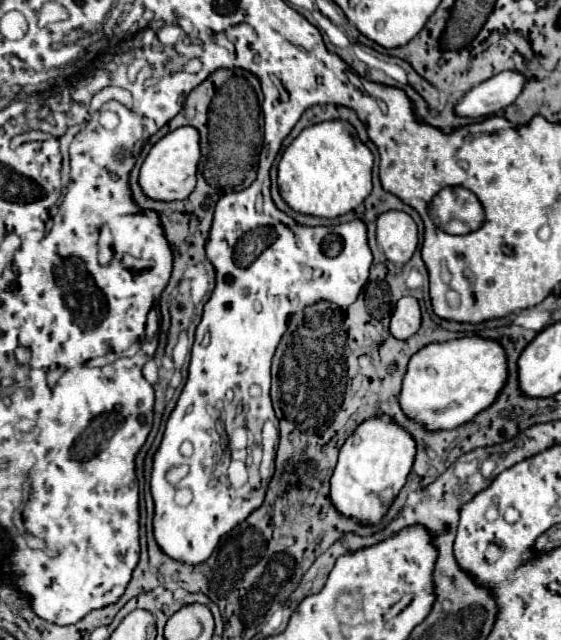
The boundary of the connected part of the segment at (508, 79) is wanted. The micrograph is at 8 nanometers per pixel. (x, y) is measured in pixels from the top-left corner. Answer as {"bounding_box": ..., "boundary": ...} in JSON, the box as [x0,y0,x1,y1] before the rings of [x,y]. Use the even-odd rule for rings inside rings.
{"bounding_box":[455,71,527,117],"boundary":[[[501,71],[473,87],[455,107],[465,117],[489,117],[511,105],[523,91],[527,79],[521,71]]]}

